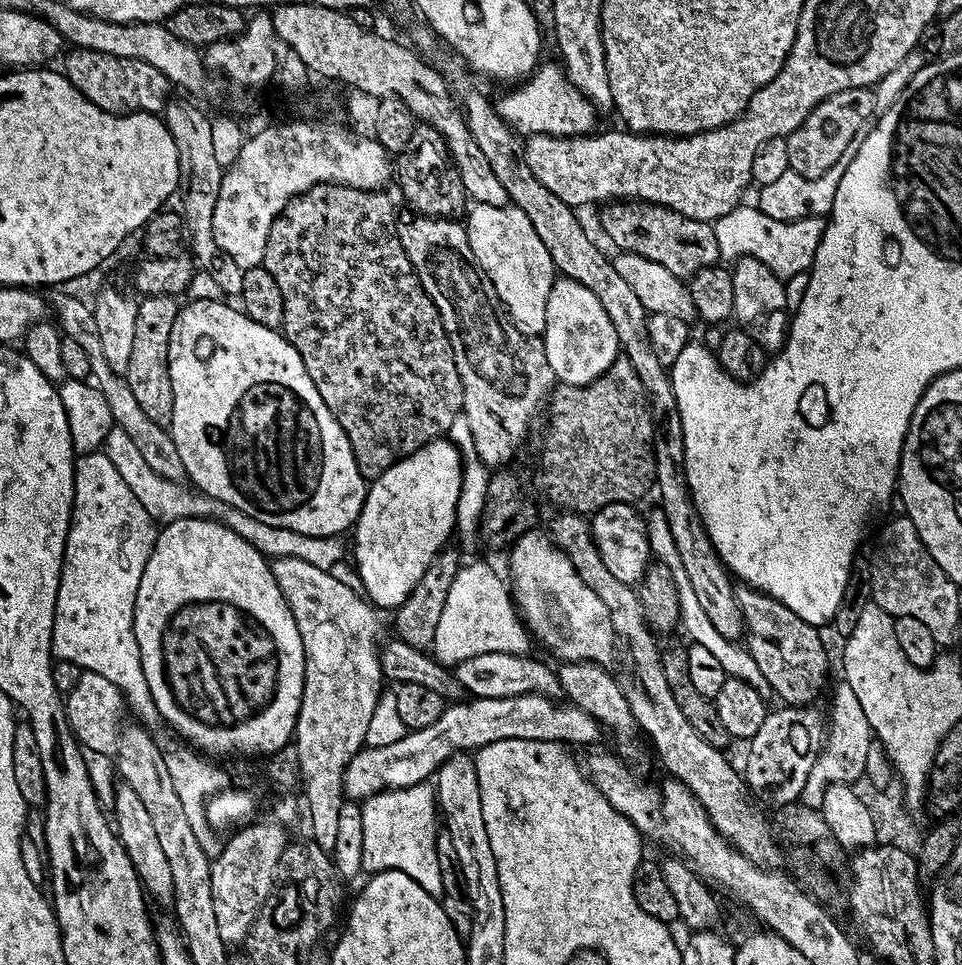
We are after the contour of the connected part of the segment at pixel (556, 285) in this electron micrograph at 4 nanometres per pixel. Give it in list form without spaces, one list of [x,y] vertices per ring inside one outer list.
[[[553,279],[544,307],[544,353],[553,377],[565,384],[588,384],[597,380],[618,355],[614,326],[601,302],[580,281]]]

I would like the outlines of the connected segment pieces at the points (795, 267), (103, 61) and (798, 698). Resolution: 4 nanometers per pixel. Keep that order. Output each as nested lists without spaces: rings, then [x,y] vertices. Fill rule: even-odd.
[[[737,206],[730,214],[719,216],[714,222],[716,241],[725,257],[758,258],[774,275],[787,278],[799,272],[808,272],[814,262],[814,254],[824,233],[825,217],[807,216],[802,220],[775,220],[759,207]]]
[[[75,46],[63,53],[62,71],[67,80],[90,102],[94,102],[106,112],[159,113],[169,99],[170,81],[154,66],[134,58],[118,58],[114,54],[102,54],[98,50],[86,50]]]
[[[744,590],[738,596],[741,612],[744,613],[744,631],[748,640],[747,655],[756,663],[760,676],[781,696],[785,705],[811,705],[815,696],[825,688],[828,680],[828,656],[829,649],[825,648],[820,637],[820,628],[815,624],[807,624],[798,614],[794,614],[785,604],[779,604],[777,600],[765,598],[760,594],[753,594]]]

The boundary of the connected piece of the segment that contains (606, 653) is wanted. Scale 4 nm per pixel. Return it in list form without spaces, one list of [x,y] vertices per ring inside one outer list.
[[[526,531],[511,541],[508,572],[512,575],[510,596],[520,607],[519,619],[525,629],[560,662],[587,662],[608,666],[616,652],[618,637],[606,602],[576,572],[575,566],[547,531]]]

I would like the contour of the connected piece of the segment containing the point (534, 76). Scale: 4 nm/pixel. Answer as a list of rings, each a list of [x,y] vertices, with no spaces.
[[[559,63],[544,64],[531,73],[530,78],[517,83],[500,101],[495,101],[498,115],[521,137],[587,136],[597,127],[593,101],[589,100],[568,78],[567,71]]]

